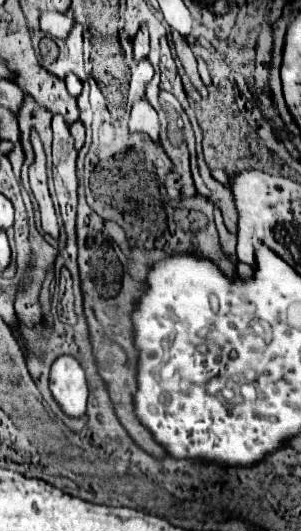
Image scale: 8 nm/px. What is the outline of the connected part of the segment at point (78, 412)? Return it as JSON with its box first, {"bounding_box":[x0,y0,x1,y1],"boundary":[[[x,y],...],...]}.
{"bounding_box":[49,355,87,419],"boundary":[[[65,355],[53,363],[49,389],[65,415],[79,419],[87,413],[87,383],[77,359]]]}

